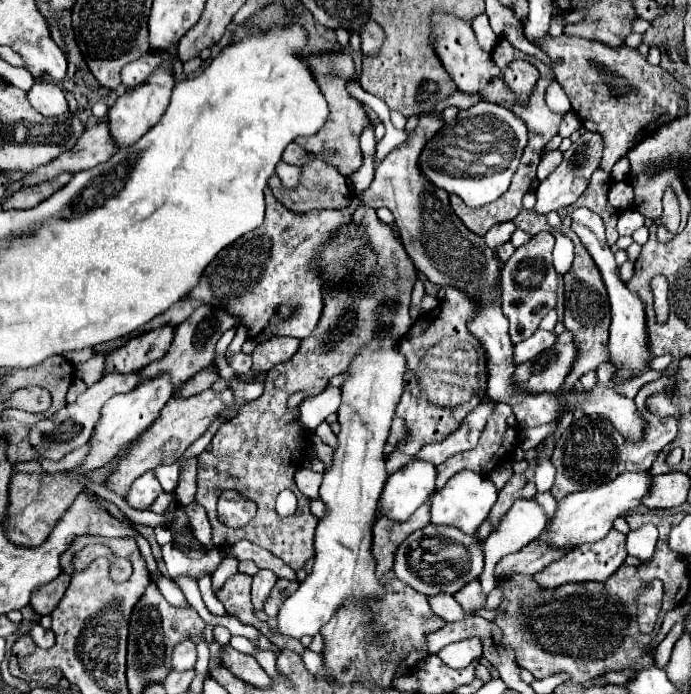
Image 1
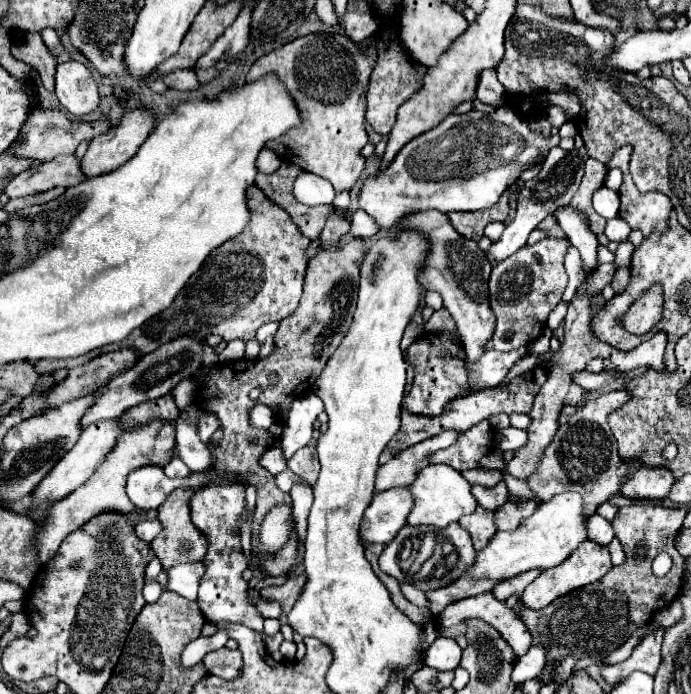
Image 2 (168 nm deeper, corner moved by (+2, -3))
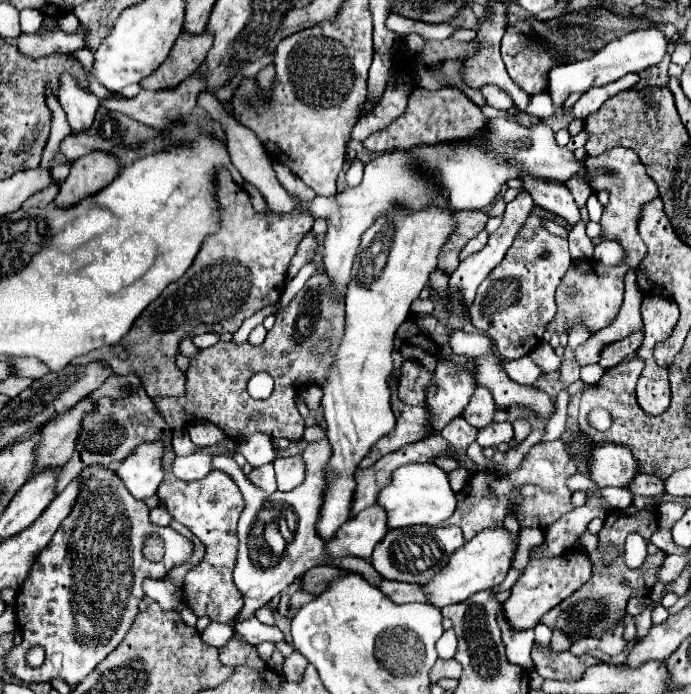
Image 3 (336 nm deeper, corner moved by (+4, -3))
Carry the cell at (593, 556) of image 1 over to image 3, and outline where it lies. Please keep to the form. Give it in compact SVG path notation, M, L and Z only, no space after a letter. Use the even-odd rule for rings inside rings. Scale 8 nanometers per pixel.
M568 550L566 554L550 560L530 560L524 574L514 584L510 598L502 604L506 618L518 630L534 628L548 610L552 610L556 604L560 604L564 598L576 592L582 584L586 584L590 576L592 576L592 562L582 550Z

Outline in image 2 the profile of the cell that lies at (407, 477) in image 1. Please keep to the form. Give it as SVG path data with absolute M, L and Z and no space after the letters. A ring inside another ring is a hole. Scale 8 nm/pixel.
M392 488L382 494L376 494L364 512L364 520L360 522L360 538L364 540L366 546L392 542L400 532L400 528L406 524L406 516L410 510L412 510L412 496L408 488Z

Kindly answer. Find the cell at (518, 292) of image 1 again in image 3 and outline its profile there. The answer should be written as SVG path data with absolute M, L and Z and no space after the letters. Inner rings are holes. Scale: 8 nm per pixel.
M530 216L510 252L480 284L476 300L470 306L470 320L480 332L494 340L496 350L504 360L522 358L542 342L546 324L556 314L556 288L570 264L568 240L546 232L542 220Z

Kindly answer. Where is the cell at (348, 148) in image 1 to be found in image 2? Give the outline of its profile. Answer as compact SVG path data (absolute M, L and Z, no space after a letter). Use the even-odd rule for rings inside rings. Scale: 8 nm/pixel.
M340 32L308 34L258 58L246 76L246 82L256 82L268 74L276 74L302 118L300 128L292 128L284 136L270 140L268 146L282 162L290 164L292 160L304 172L326 178L336 192L350 190L364 170L360 148L368 142L364 128L366 88L376 66L376 48L372 48L370 40L366 42L366 48L362 48L362 42L356 44Z

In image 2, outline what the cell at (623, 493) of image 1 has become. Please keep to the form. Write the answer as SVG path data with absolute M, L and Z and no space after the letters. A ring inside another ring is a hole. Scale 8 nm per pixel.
M564 492L548 502L540 502L532 516L524 518L516 530L496 532L492 540L476 552L474 564L464 572L468 578L508 580L532 568L552 568L566 560L580 542L586 540L586 518L582 516L582 498L576 492Z

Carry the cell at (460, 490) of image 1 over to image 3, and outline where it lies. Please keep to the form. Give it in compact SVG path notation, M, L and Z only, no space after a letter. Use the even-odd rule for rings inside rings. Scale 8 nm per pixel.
M422 462L396 468L392 474L392 482L380 492L378 504L388 512L388 528L406 528L416 524L438 526L454 514L458 498L450 488L448 474L434 462Z

